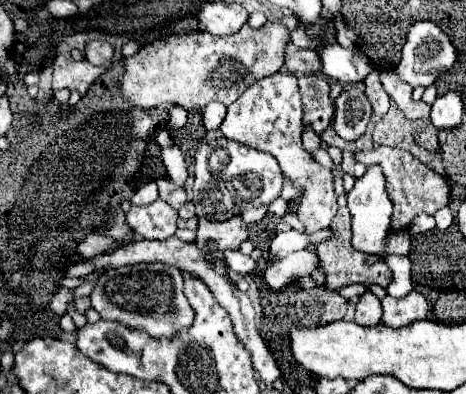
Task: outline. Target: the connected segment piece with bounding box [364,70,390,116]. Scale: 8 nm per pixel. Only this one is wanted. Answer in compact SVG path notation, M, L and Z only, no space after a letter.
M378 70L372 72L372 74L364 80L364 84L366 84L366 96L368 96L368 100L370 100L372 108L374 108L374 114L384 116L384 114L388 112L388 108L390 108L390 96L384 92L384 88L382 88L382 84L380 84Z

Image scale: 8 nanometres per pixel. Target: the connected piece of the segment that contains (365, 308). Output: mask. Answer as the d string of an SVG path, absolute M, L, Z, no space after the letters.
M366 292L364 296L360 296L360 302L356 304L356 318L354 322L358 322L360 326L376 326L382 320L382 306L380 300Z

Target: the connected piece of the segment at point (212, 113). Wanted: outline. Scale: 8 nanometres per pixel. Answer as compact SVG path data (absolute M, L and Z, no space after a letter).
M210 102L208 106L204 106L202 110L202 122L206 130L216 130L220 128L220 124L224 122L226 116L226 106L220 102Z

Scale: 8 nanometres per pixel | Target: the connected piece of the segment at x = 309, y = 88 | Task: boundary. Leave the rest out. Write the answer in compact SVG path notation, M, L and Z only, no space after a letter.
M308 74L298 78L300 94L302 94L302 108L304 126L310 126L318 136L328 128L332 118L332 102L330 102L330 86L328 82L322 82L320 76Z

